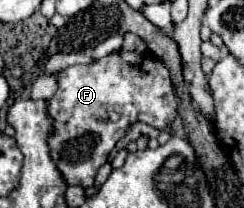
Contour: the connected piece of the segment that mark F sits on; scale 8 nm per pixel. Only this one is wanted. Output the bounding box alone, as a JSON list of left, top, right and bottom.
[47,51,177,189]

